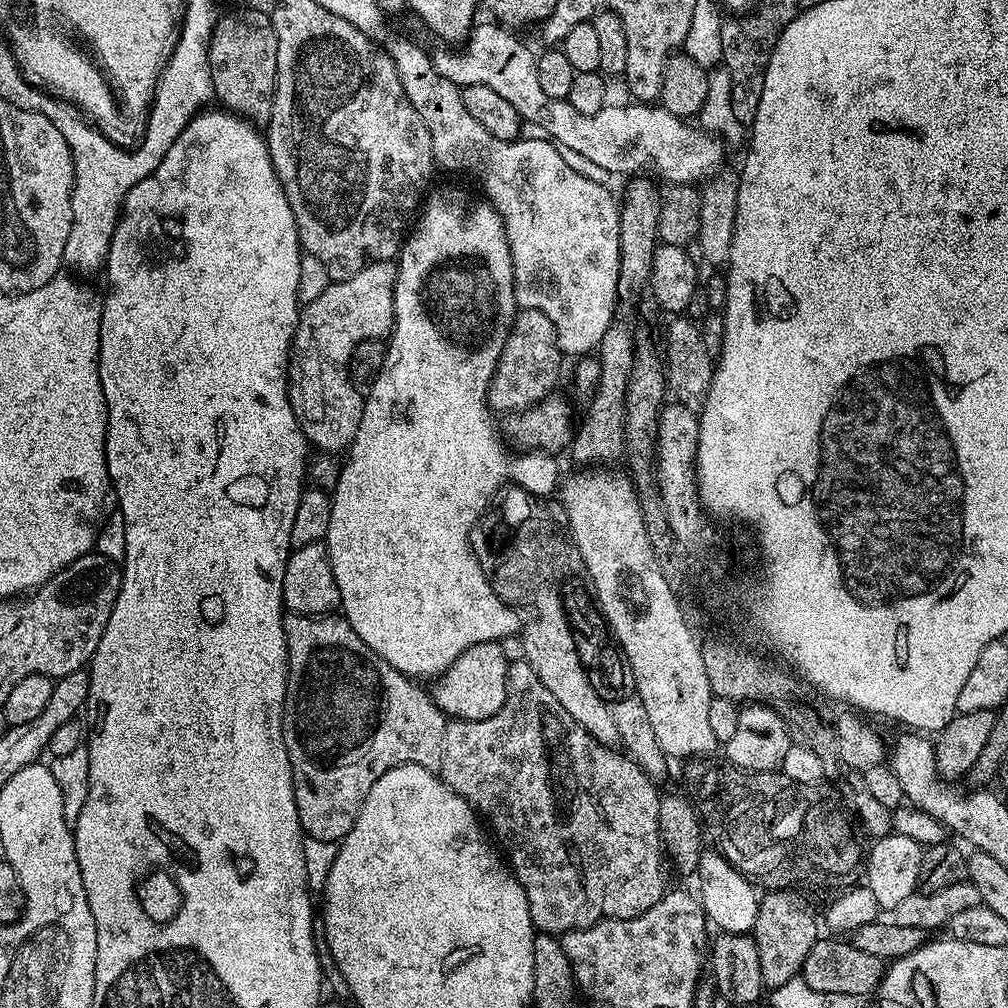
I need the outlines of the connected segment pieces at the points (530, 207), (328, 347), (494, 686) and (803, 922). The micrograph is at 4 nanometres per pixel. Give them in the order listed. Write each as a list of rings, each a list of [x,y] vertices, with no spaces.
[[[392,40],[386,44],[388,56],[394,62],[394,66],[398,70],[398,78],[402,82],[402,90],[406,90],[406,98],[410,98],[410,106],[414,106],[414,110],[418,110],[418,114],[422,118],[422,122],[430,130],[430,138],[432,139],[432,158],[437,165],[440,164],[448,172],[465,172],[468,176],[473,176],[480,183],[483,195],[486,197],[489,205],[495,208],[496,215],[500,216],[504,223],[504,239],[508,241],[510,246],[510,254],[512,255],[512,283],[514,285],[514,300],[520,308],[533,308],[534,310],[542,310],[542,314],[546,314],[546,318],[550,318],[550,322],[554,322],[554,330],[556,337],[560,343],[561,353],[565,357],[576,356],[583,357],[591,350],[599,349],[602,342],[602,334],[606,334],[606,330],[612,321],[612,315],[616,309],[616,287],[618,286],[618,262],[620,261],[620,247],[618,246],[618,226],[620,225],[620,204],[614,197],[608,193],[609,189],[603,184],[594,182],[590,178],[586,178],[582,174],[578,174],[578,170],[574,170],[568,165],[568,160],[564,157],[563,151],[551,139],[547,140],[499,140],[494,138],[494,134],[490,134],[490,130],[485,130],[480,123],[466,110],[466,105],[462,102],[462,94],[460,88],[454,82],[450,82],[446,78],[442,78],[436,73],[436,69],[432,67],[432,57],[426,51],[423,52],[418,45],[412,40]]]
[[[380,260],[377,264],[367,264],[358,274],[354,274],[348,280],[329,283],[326,290],[322,290],[322,294],[318,294],[318,298],[314,298],[314,302],[304,304],[300,313],[300,321],[296,327],[296,335],[292,338],[292,355],[288,361],[288,397],[292,403],[294,414],[300,420],[300,429],[304,431],[304,439],[308,441],[313,449],[319,450],[324,454],[340,454],[351,448],[354,438],[358,434],[358,426],[362,418],[362,410],[366,407],[365,401],[362,399],[362,393],[354,390],[354,386],[348,377],[348,363],[350,362],[350,354],[354,354],[354,346],[358,346],[358,342],[363,340],[379,340],[387,337],[392,331],[392,323],[394,318],[394,286],[396,285],[396,266],[392,260]]]
[[[481,640],[480,643],[465,648],[464,653],[457,656],[445,672],[440,673],[438,679],[431,685],[433,688],[430,688],[430,695],[445,717],[481,720],[490,718],[498,714],[498,710],[502,710],[502,702],[506,702],[510,663],[510,656],[504,653],[504,647],[503,643],[495,640]]]
[[[768,890],[759,897],[757,921],[754,922],[754,926],[751,930],[751,935],[756,938],[756,945],[758,946],[758,962],[762,962],[762,978],[764,979],[765,989],[773,990],[782,986],[783,983],[789,982],[790,979],[795,976],[801,975],[804,963],[806,962],[806,954],[810,954],[810,946],[814,946],[818,939],[818,933],[816,933],[816,920],[818,924],[818,916],[811,912],[798,897],[795,896],[795,891],[792,890]]]

